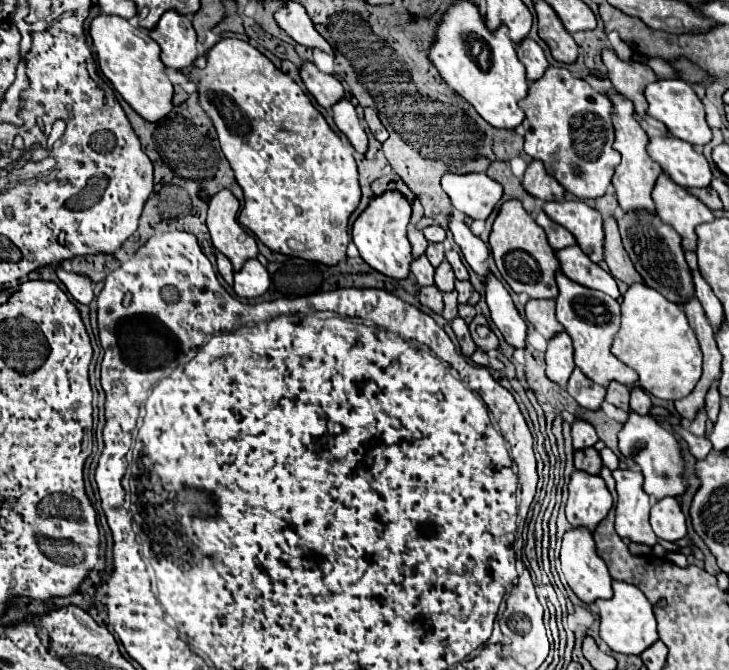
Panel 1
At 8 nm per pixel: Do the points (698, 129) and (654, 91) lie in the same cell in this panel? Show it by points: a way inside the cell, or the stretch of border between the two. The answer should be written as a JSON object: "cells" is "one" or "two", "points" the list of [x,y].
{"cells":"one","points":[[675,110]]}

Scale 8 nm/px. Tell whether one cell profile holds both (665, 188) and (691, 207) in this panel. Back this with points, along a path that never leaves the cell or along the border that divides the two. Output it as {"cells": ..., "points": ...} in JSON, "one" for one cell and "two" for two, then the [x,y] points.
{"cells":"one","points":[[688,206]]}

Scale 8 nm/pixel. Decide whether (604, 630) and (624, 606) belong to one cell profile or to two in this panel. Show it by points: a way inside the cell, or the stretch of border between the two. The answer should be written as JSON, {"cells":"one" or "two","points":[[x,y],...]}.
{"cells":"one","points":[[615,616]]}

